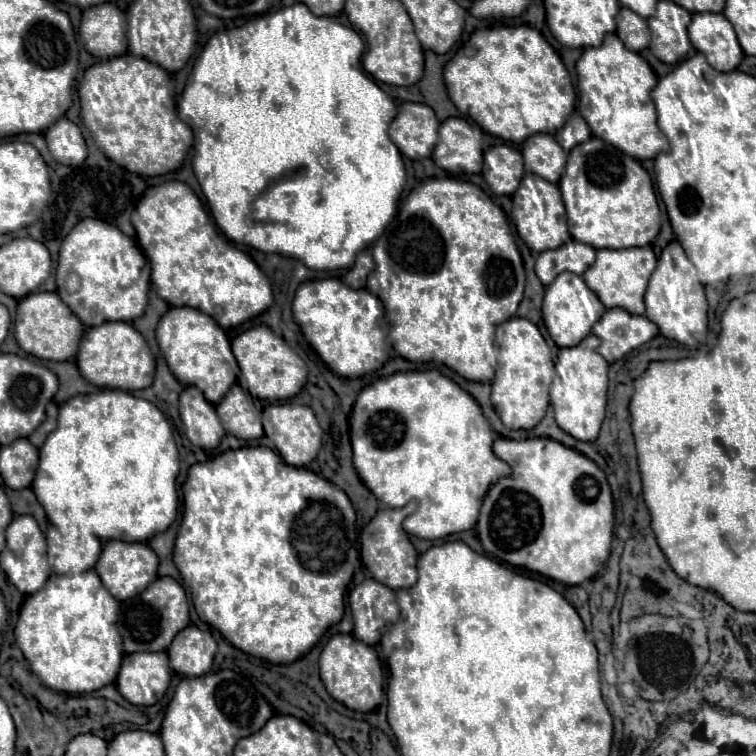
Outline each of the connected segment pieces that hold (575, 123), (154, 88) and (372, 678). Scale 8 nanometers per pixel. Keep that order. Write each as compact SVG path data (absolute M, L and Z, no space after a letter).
M573 112L571 118L567 120L567 124L563 128L559 128L553 136L569 152L575 144L583 144L583 140L589 140L591 138L591 130L589 130L587 122L583 120L583 116Z
M131 54L97 62L85 70L83 84L79 86L79 100L81 120L85 128L91 132L97 148L101 148L105 156L121 168L147 178L173 172L183 164L183 158L191 148L191 128L177 118L171 76L167 70L159 68L157 64L151 64L145 58L137 58Z
M335 634L325 644L319 656L319 672L327 692L337 702L343 702L351 710L371 712L383 700L383 672L381 672L379 656L369 644L355 640L355 636L351 634Z

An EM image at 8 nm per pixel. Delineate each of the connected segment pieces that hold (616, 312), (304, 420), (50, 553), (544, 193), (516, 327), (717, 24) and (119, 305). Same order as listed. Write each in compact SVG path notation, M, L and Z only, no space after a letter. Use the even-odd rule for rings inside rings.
M611 308L597 320L593 334L601 340L599 354L607 362L615 362L657 336L659 328L647 316L623 308Z
M285 402L285 404L271 404L263 412L265 412L267 420L275 428L275 434L271 436L271 440L277 446L279 454L283 456L283 460L287 460L287 464L305 466L317 456L317 452L321 448L323 430L319 428L319 422L317 422L317 418L315 418L315 414L313 414L313 410L309 406Z
M53 524L47 530L47 546L47 560L57 574L85 572L95 566L101 552L101 540L97 536L61 536Z
M527 174L517 192L513 194L513 210L511 210L511 218L517 226L517 232L521 236L521 240L535 252L543 252L543 250L551 250L551 248L559 248L563 244L567 244L571 240L571 234L567 230L567 216L565 216L565 206L561 200L561 192L557 188L557 184L547 182L535 174Z
M511 318L497 326L497 372L491 390L491 402L503 424L511 430L529 430L537 426L550 407L550 387L557 378L555 362L539 328L527 318Z
M693 14L689 40L701 54L705 54L707 62L719 72L735 70L743 58L743 50L739 46L735 30L723 14Z
M97 218L79 220L65 236L57 264L57 294L85 326L99 326L107 320L131 322L145 312L151 280L149 260L137 240L123 234L117 226ZM69 272L75 272L81 278L77 292L65 290L65 276Z

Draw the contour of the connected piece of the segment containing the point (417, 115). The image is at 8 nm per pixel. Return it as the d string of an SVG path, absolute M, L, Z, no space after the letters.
M403 102L391 122L391 140L401 154L419 160L429 158L437 140L439 120L427 104Z

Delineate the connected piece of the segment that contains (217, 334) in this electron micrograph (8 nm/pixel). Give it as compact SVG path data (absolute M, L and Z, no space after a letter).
M191 306L169 308L169 312L163 314L163 318L159 320L157 342L175 378L183 384L197 386L211 404L217 404L225 396L225 392L237 382L239 367L227 333L205 312L199 312Z

